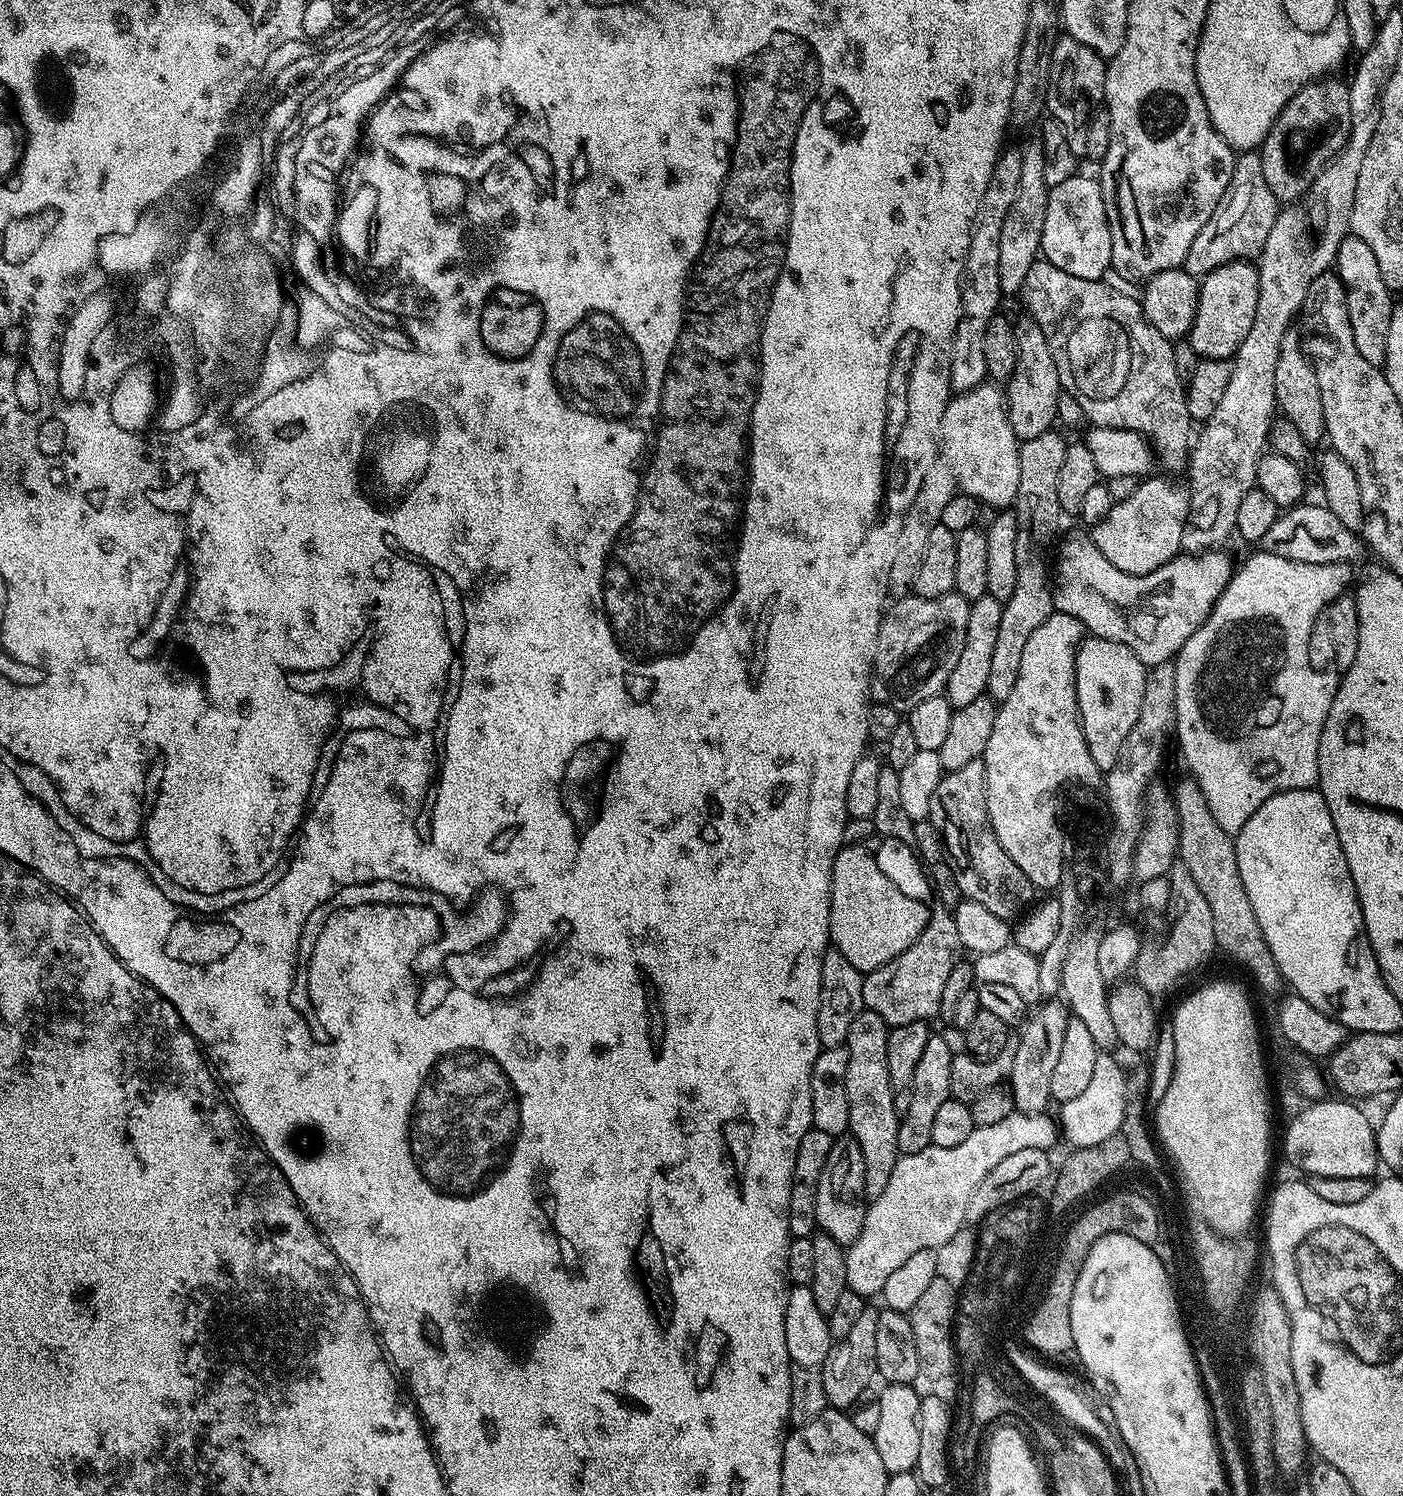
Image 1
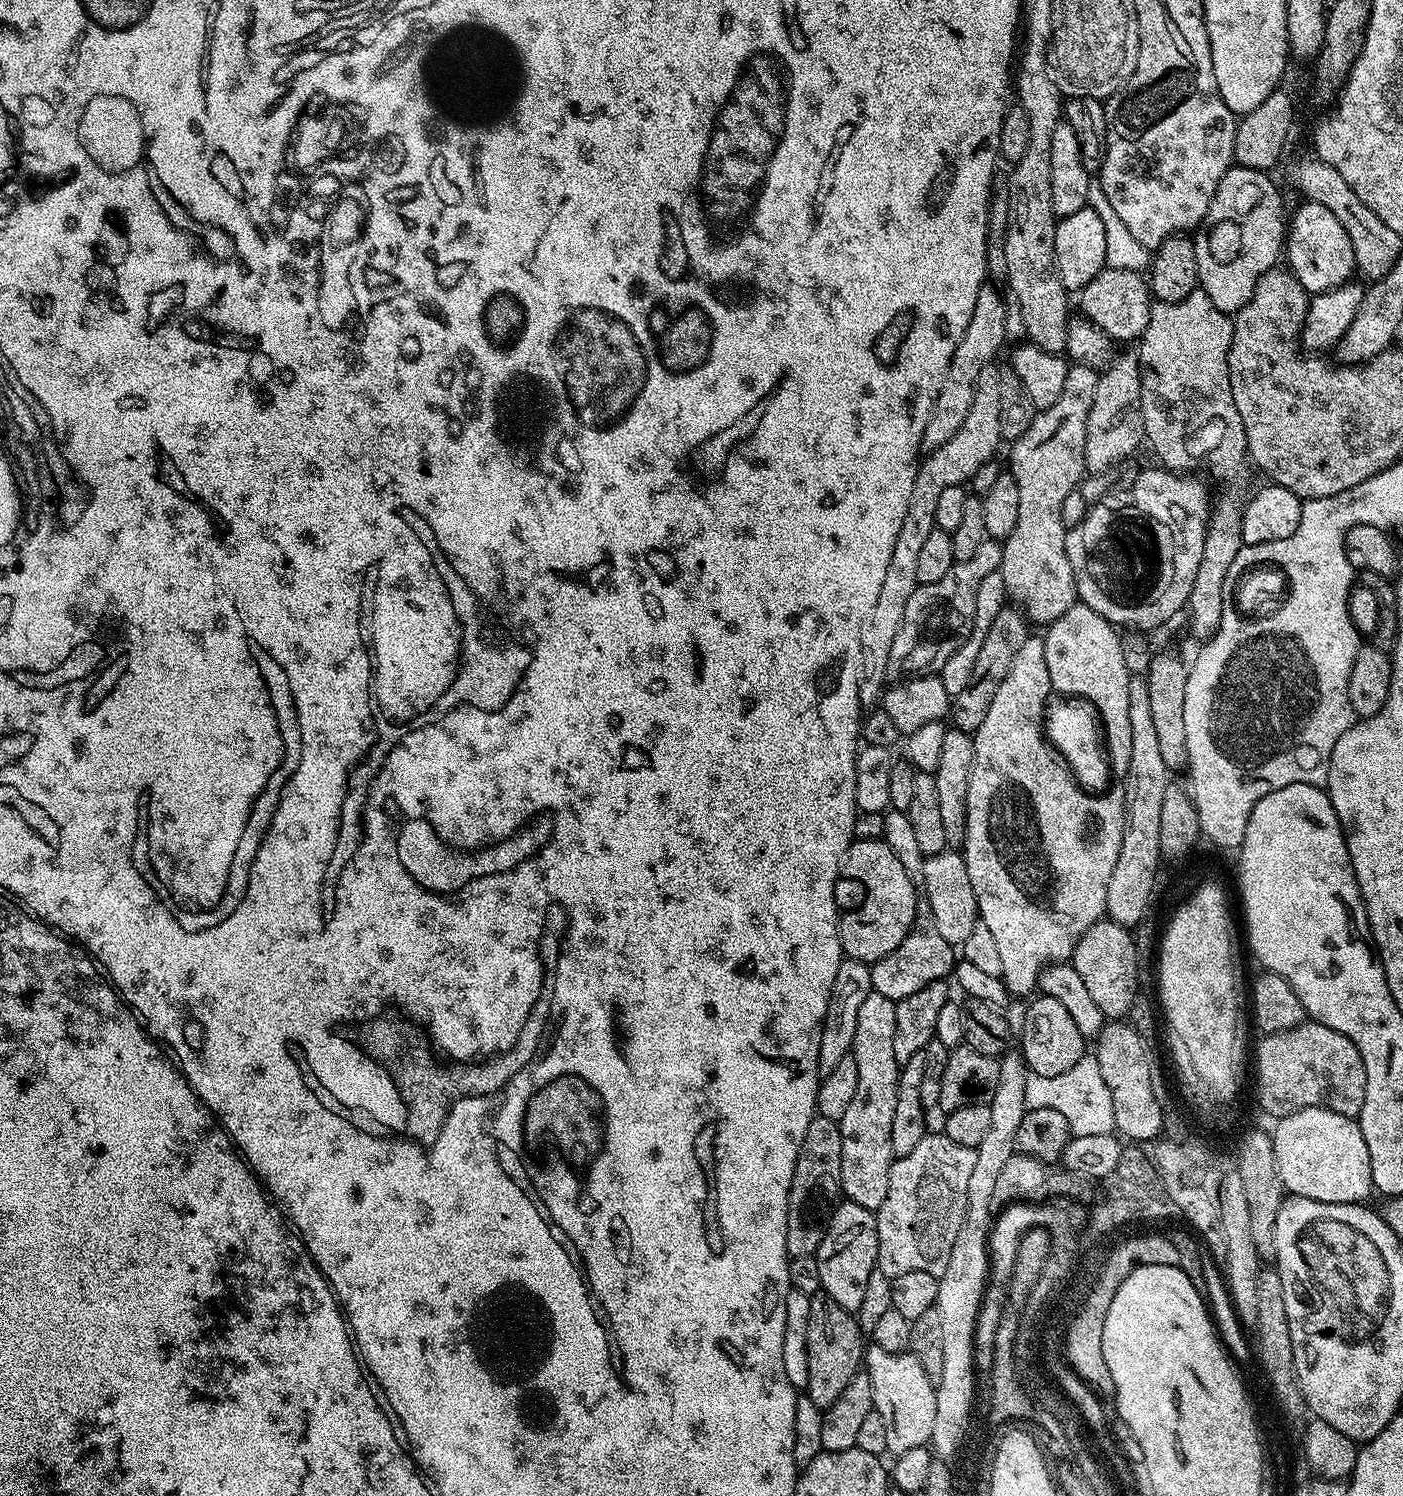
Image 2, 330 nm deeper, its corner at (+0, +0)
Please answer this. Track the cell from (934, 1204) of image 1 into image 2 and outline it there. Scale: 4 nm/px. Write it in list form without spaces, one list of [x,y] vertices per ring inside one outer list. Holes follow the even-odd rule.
[[[926,1134],[910,1154],[893,1159],[886,1202],[875,1209],[878,1271],[889,1278],[910,1274],[910,1270],[926,1270],[938,1278],[946,1274],[954,1240],[967,1214],[967,1187],[975,1158],[975,1148],[958,1146],[943,1134]]]

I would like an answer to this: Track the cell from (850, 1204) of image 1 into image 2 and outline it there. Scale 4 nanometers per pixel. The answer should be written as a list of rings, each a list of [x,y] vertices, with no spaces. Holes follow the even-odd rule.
[[[852,1200],[837,1204],[815,1257],[823,1295],[834,1298],[834,1302],[838,1302],[838,1306],[848,1312],[856,1313],[862,1306],[866,1282],[870,1279],[870,1274],[877,1271],[878,1226],[875,1211],[866,1206],[858,1206]]]

